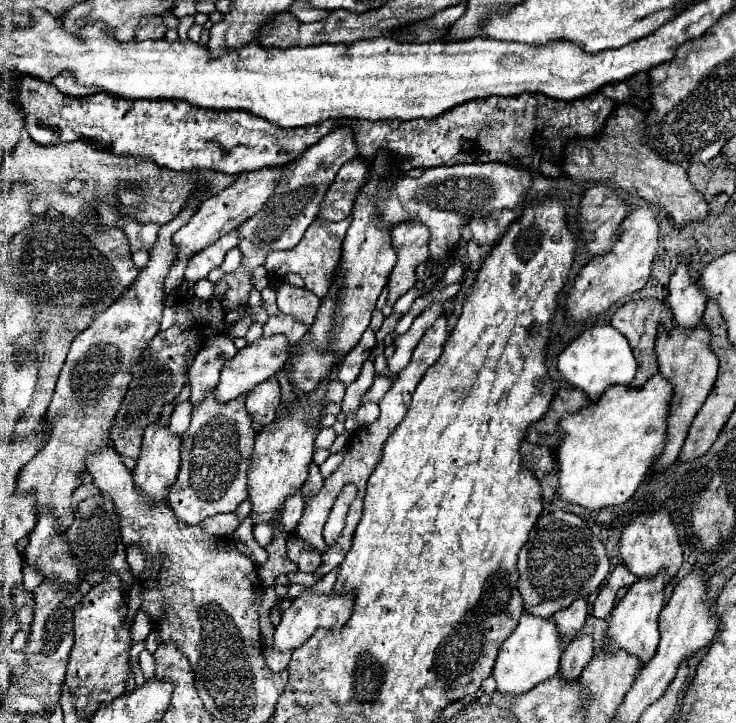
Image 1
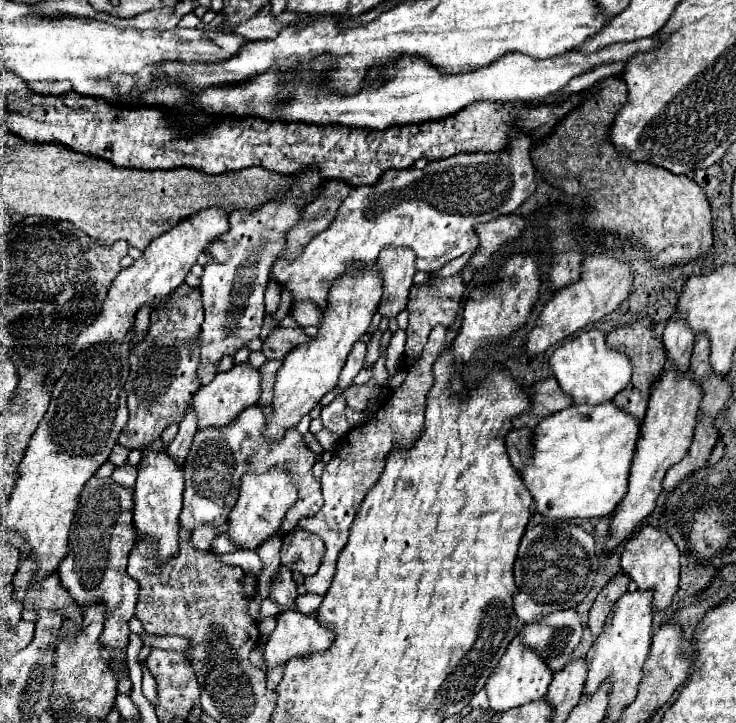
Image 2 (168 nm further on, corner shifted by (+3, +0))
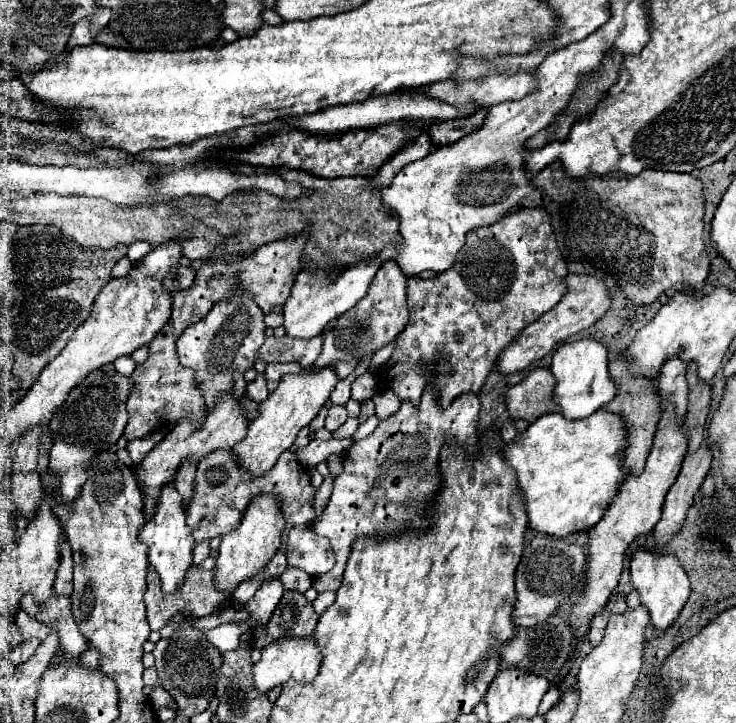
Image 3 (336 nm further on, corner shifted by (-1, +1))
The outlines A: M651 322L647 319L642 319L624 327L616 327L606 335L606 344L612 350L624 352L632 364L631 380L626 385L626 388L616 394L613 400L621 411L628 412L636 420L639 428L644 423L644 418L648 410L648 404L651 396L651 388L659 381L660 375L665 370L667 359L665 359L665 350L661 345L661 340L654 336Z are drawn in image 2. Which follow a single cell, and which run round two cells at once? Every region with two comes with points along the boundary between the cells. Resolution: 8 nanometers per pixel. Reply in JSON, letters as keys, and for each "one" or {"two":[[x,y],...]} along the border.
{"A":"one"}

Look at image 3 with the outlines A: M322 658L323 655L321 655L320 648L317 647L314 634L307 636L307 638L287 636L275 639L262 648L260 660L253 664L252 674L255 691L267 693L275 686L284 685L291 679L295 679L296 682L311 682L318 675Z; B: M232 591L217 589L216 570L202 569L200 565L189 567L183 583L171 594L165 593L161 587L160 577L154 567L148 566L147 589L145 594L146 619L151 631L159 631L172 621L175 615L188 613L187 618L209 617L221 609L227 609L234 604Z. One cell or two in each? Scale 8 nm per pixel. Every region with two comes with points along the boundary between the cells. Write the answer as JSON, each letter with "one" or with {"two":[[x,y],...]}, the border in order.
{"A":"one","B":"one"}

